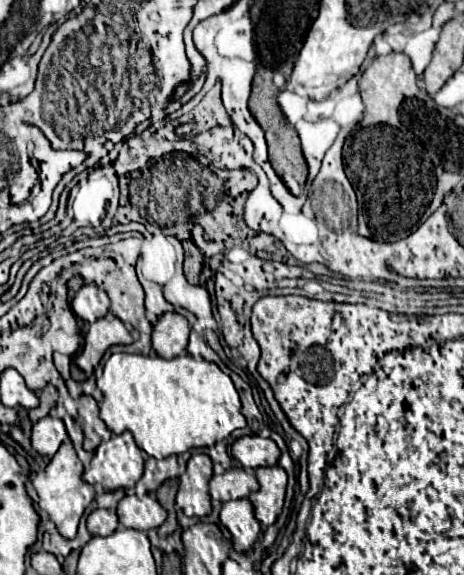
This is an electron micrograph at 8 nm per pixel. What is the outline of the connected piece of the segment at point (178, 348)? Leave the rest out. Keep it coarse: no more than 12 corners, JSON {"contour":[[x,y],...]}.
{"contour":[[167,312],[153,328],[153,350],[161,358],[185,352],[191,326]]}

